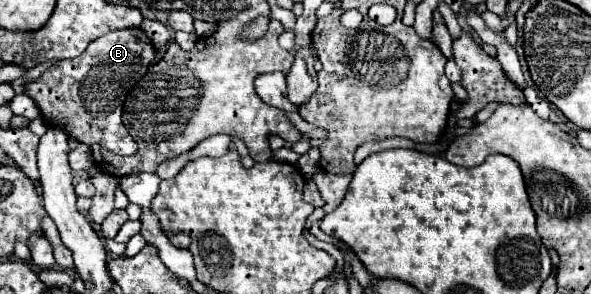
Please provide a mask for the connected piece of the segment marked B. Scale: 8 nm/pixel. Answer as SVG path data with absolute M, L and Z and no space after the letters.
M119 29L95 39L79 59L59 61L57 67L45 71L37 81L25 83L25 95L29 95L37 103L45 123L61 127L69 137L87 145L97 143L115 155L133 155L137 151L137 143L127 133L121 121L123 101L129 95L131 87L147 73L147 67L153 61L153 57L155 57L155 47L141 29Z

